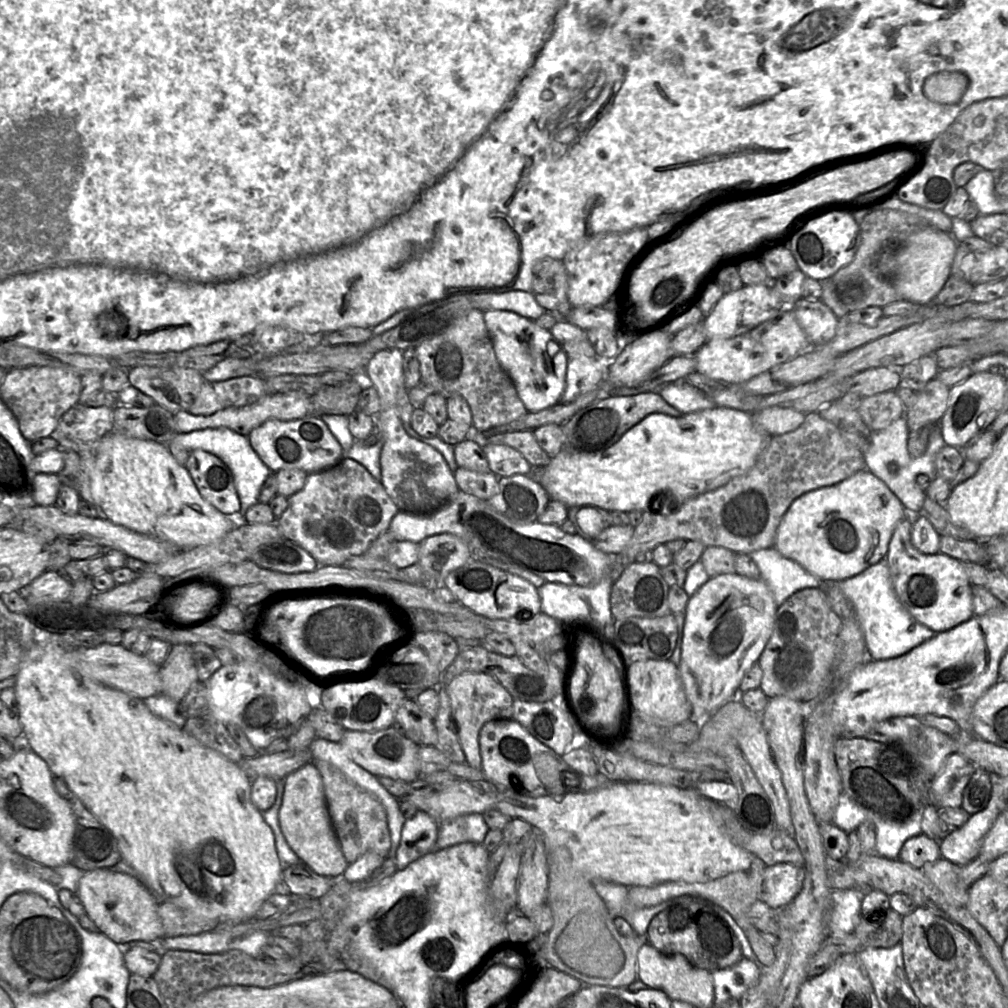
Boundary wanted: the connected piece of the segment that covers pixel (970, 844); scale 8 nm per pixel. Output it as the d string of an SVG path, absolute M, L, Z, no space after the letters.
M990 773L992 794L985 809L970 815L967 822L939 840L941 856L959 866L969 864L980 853L983 840L1001 812L1000 776Z

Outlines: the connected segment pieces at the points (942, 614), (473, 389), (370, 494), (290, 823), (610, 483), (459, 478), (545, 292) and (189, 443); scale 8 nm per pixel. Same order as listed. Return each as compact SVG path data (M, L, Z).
M908 516L893 532L886 556L894 590L910 614L935 633L940 633L973 617L972 584L960 560L942 553L924 554L911 542L912 524Z
M472 308L465 315L455 319L444 333L415 347L415 352L420 364L421 381L430 384L436 393L446 399L452 395L461 395L466 399L472 412L474 432L486 433L494 427L520 418L528 412L512 379L497 360L491 336L484 321L484 311Z
M344 457L328 469L309 473L304 487L288 497L287 509L276 518L276 524L284 538L305 549L319 565L342 566L350 557L364 554L370 543L388 530L398 511L382 483L362 464Z
M311 761L283 779L284 794L278 819L288 845L315 873L326 877L342 877L349 863L343 855L331 821L319 770Z
M715 407L697 412L682 414L680 417L672 417L666 414L653 413L648 415L638 424L629 429L618 441L611 444L610 446L600 451L590 453L570 453L562 449L556 456L551 458L551 461L547 466L543 468L534 468L533 472L529 475L543 486L551 500L562 502L568 508L578 506L594 506L604 509L608 512L621 511L626 513L634 510L646 511L648 509L651 509L652 507L653 509L657 510L657 507L653 503L668 503L668 499L654 502L656 497L662 493L672 494L676 499L678 499L679 503L682 504L692 497L695 497L707 491L714 490L726 484L733 477L745 473L755 464L756 459L759 453L763 450L768 438L768 436L762 434L755 427L752 413L731 408Z
M458 467L454 477L460 491L480 499L487 501L499 492L499 477L492 472L480 473Z
M544 257L532 268L532 293L536 301L547 311L553 311L567 299L568 272L561 259Z
M208 428L189 433L176 434L168 443L180 445L189 452L195 449L209 452L221 459L231 470L240 501L239 516L245 520L248 508L259 502L261 487L272 471L262 462L250 445L247 436L229 428Z

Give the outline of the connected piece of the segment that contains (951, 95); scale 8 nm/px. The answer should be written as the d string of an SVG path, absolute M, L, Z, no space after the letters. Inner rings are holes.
M938 72L930 75L923 86L924 95L940 104L954 104L963 96L969 84L960 72Z

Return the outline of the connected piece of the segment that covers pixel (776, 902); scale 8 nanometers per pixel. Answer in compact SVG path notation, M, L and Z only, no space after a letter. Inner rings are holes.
M789 863L766 866L760 900L776 910L788 905L801 891L805 868Z

